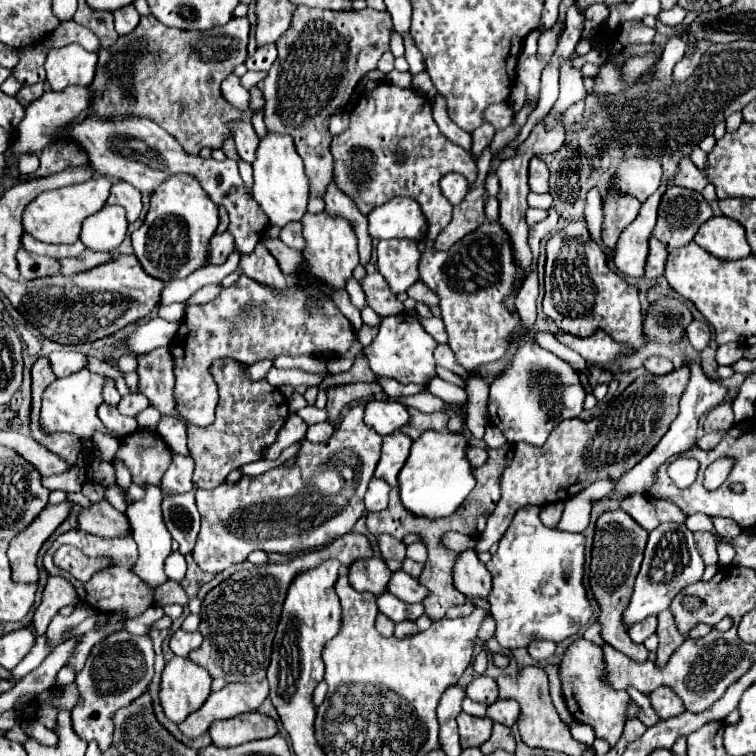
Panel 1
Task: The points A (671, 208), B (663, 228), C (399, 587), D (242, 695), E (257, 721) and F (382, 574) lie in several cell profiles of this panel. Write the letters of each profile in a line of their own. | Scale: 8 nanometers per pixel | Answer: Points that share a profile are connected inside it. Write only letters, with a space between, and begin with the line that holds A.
A B
C
D
E
F

